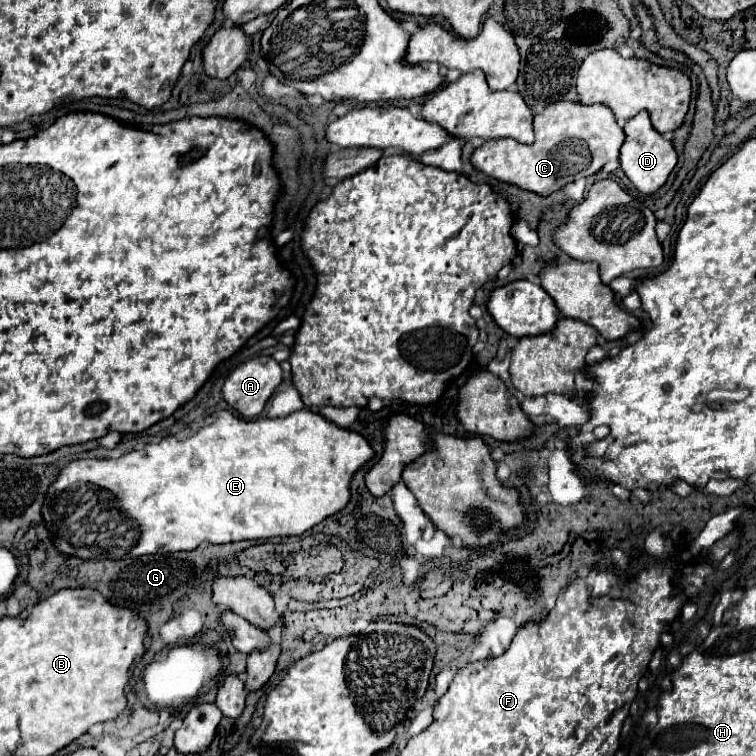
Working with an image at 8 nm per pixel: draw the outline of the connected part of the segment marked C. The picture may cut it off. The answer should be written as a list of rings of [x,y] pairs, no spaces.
[[[555,102],[547,106],[543,114],[535,116],[533,128],[535,142],[531,146],[513,138],[487,140],[473,152],[473,166],[491,178],[517,184],[519,188],[541,196],[549,196],[569,182],[595,174],[599,168],[603,168],[603,164],[619,160],[621,146],[625,142],[623,128],[617,124],[607,104],[585,106],[581,102]]]

